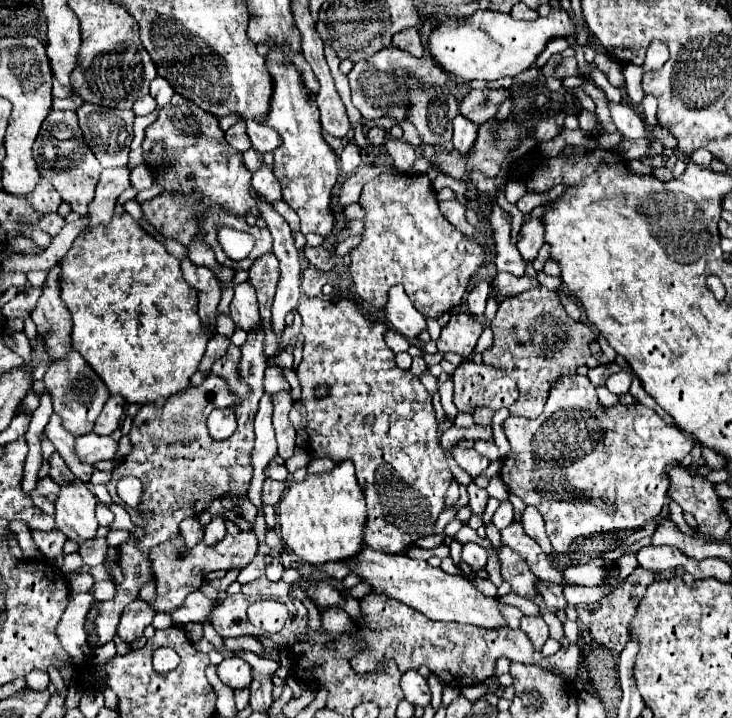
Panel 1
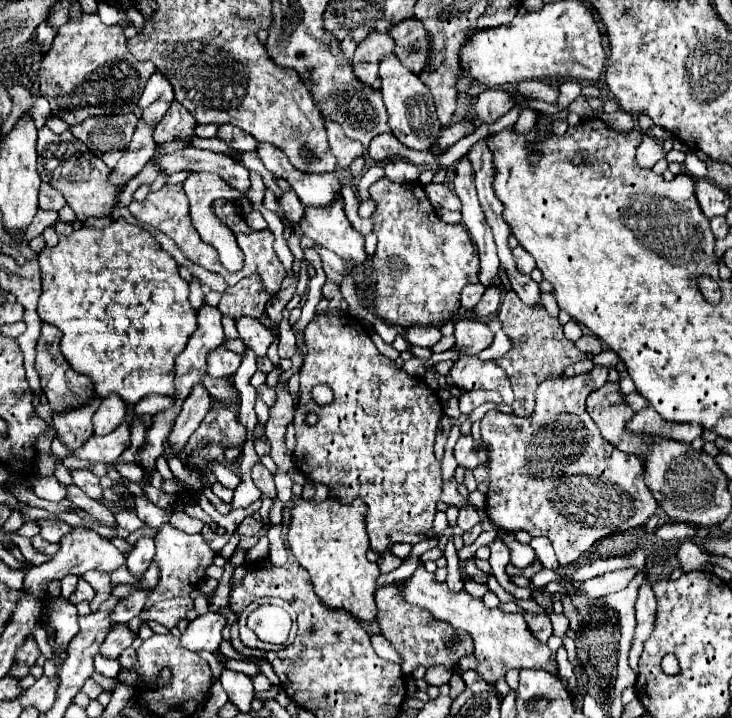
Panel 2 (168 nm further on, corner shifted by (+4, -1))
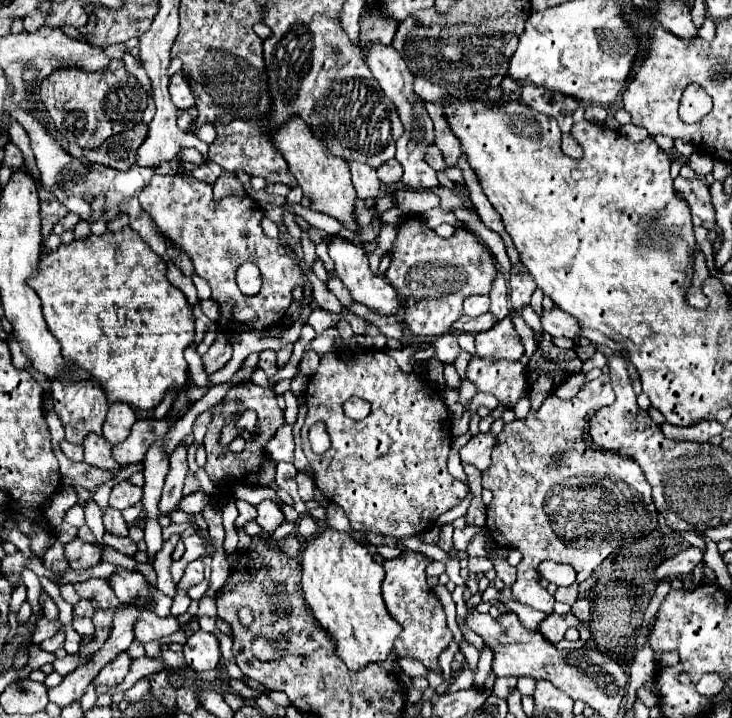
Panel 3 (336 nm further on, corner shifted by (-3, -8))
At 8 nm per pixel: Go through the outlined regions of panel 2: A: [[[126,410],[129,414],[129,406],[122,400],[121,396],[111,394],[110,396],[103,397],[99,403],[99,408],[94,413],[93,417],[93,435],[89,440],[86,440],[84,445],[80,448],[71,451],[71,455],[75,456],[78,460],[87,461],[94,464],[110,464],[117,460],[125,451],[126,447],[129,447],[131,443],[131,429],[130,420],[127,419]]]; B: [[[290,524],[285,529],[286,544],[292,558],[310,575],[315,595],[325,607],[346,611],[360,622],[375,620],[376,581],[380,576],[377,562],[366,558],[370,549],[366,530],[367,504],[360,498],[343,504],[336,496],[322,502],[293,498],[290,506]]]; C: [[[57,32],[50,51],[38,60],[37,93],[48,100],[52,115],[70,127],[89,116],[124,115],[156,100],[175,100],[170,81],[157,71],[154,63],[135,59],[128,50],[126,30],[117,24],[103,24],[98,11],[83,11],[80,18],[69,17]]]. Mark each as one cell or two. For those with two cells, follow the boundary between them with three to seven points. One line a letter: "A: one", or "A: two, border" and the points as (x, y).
A: two, border (126, 419), (108, 433), (93, 434)
B: one
C: two, border (156, 70), (146, 81), (137, 100), (138, 105)

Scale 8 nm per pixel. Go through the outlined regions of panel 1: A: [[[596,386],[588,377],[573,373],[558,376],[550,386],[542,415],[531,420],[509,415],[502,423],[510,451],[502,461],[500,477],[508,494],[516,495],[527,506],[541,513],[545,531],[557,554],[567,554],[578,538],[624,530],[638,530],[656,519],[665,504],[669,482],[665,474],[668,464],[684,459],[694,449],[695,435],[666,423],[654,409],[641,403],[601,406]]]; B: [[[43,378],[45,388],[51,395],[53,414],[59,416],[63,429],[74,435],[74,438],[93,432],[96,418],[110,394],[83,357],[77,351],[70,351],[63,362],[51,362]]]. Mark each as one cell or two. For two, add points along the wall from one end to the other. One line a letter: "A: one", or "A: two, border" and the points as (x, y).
A: one
B: one

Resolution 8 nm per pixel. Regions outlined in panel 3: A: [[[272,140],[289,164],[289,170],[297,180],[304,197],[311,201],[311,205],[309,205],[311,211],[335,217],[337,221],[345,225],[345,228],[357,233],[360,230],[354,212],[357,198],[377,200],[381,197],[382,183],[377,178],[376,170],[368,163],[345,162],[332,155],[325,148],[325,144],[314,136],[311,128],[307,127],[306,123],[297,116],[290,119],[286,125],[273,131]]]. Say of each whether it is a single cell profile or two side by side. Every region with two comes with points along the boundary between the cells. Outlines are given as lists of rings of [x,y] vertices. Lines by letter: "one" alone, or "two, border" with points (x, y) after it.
A: two, border (348, 162), (351, 182), (357, 197)

